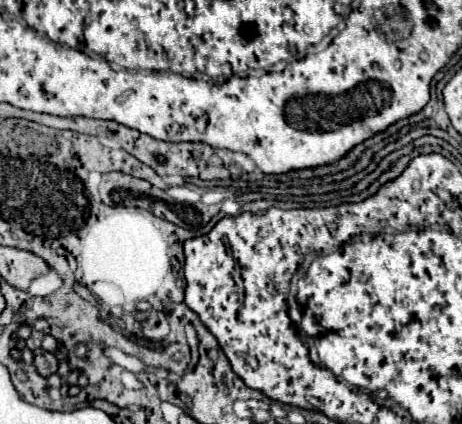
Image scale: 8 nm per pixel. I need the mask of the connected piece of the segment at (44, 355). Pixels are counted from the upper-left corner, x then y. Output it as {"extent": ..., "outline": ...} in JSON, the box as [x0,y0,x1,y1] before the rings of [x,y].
{"extent":[34,349,58,377],"outline":[[[38,349],[34,351],[34,367],[42,377],[50,377],[58,369],[58,359],[54,357],[54,353]]]}

